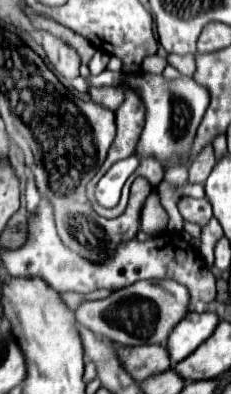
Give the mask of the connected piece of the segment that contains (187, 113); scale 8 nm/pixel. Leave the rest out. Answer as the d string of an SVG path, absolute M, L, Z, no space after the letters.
M125 74L123 78L137 86L139 96L147 106L145 128L139 140L137 154L149 154L157 158L165 166L165 180L173 186L181 186L187 180L187 166L181 162L189 154L191 144L195 140L195 132L209 106L209 92L187 76L167 80L157 74Z

